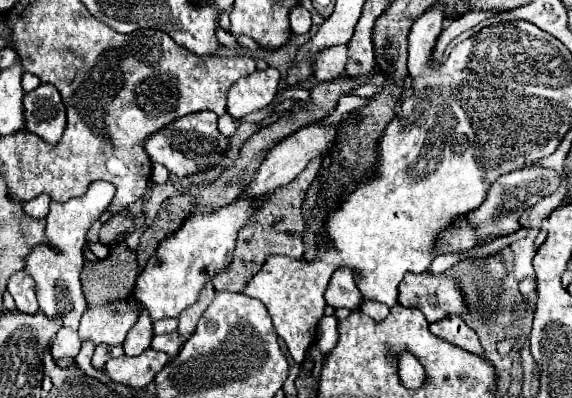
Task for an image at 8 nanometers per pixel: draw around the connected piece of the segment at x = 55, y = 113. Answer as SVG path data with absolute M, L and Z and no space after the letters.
M40 84L36 90L24 94L24 118L26 118L26 128L46 140L48 144L56 144L66 128L66 108L62 104L62 98L58 90L50 84Z

